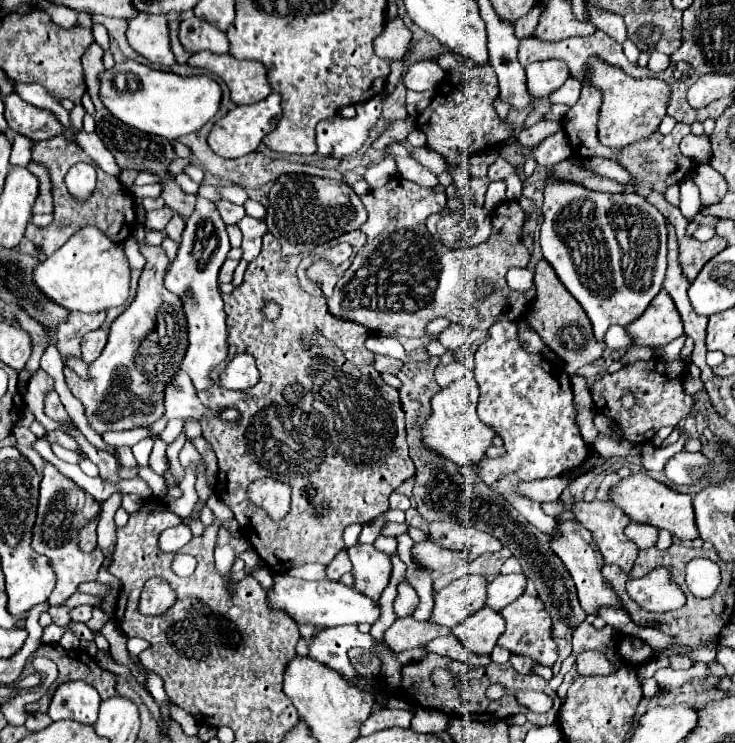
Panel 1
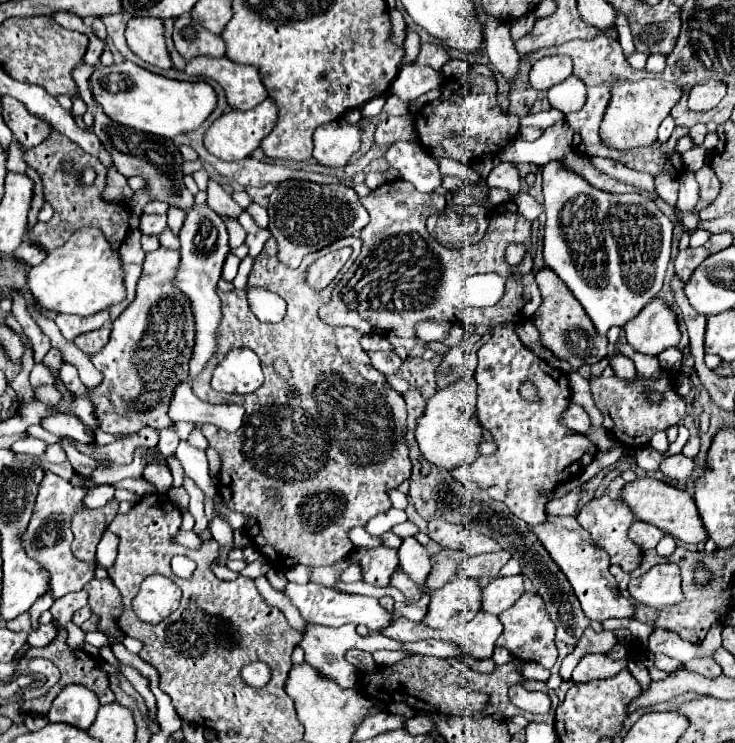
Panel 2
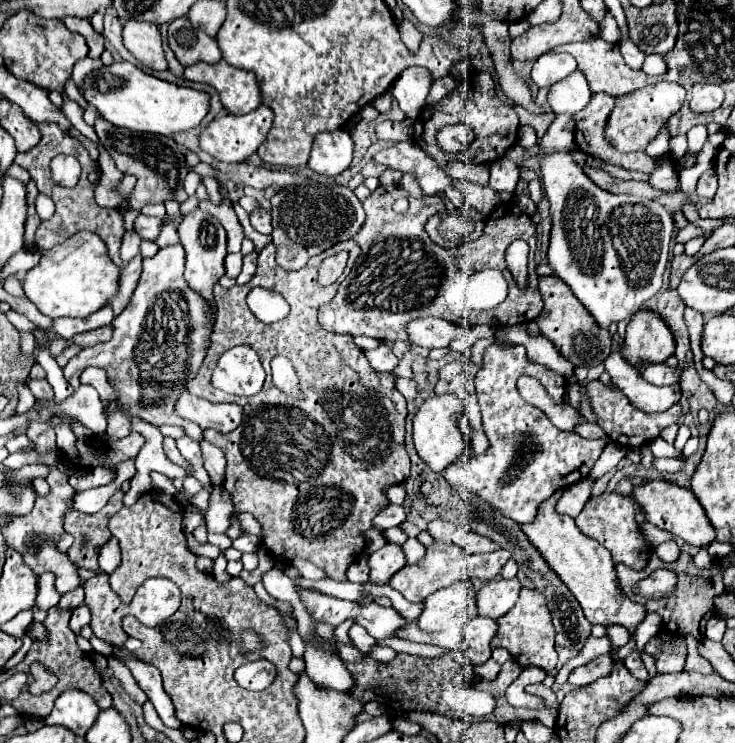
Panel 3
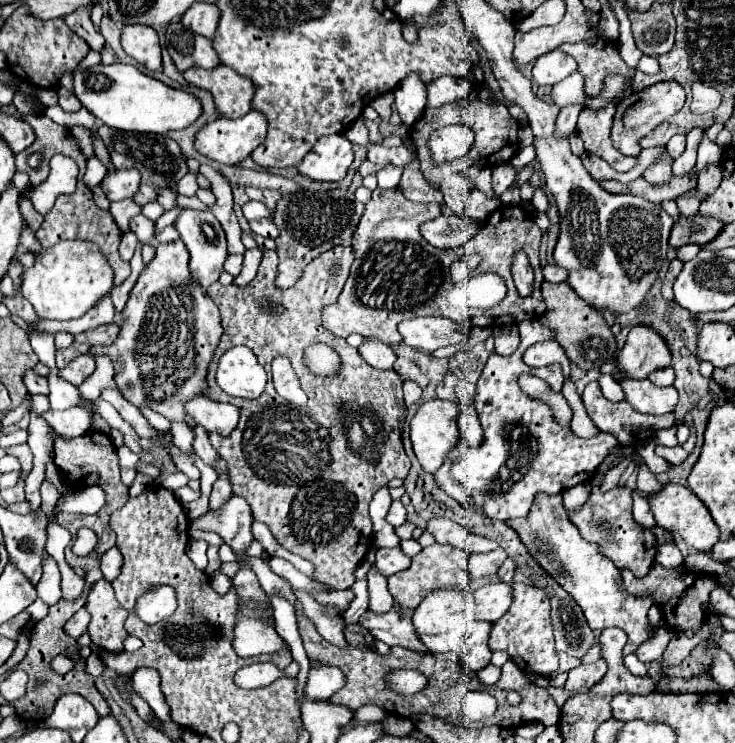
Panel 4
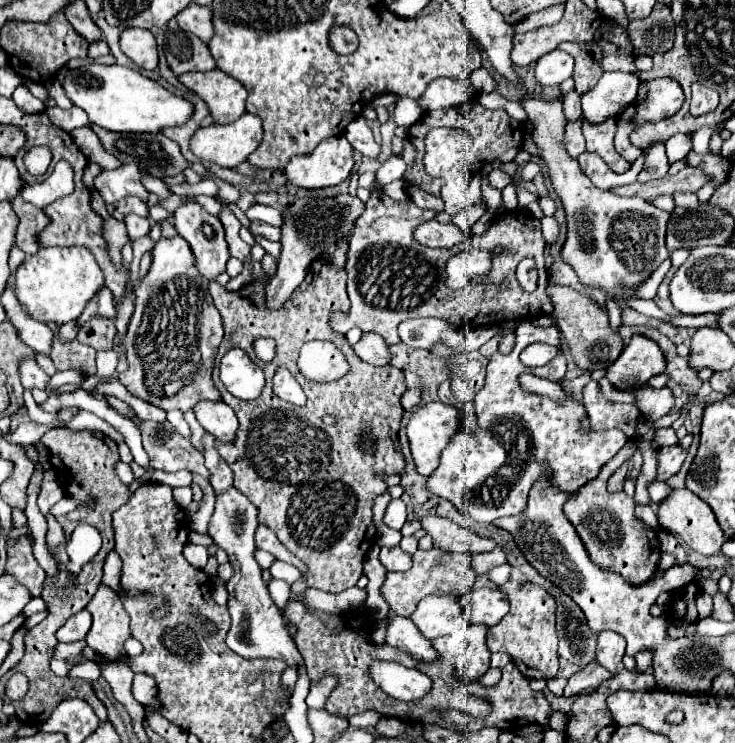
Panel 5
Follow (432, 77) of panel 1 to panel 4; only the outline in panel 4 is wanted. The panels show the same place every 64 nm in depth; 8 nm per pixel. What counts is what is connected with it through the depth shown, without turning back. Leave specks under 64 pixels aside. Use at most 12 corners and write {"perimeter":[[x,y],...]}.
{"perimeter":[[410,74],[394,90],[402,124],[426,108],[426,86]]}

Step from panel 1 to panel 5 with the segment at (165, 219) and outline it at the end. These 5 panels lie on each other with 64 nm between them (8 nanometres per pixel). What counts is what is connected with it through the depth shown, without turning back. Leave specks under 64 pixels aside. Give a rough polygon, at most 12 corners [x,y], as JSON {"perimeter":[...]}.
{"perimeter":[[136,214],[124,216],[130,240],[142,238],[150,222]]}

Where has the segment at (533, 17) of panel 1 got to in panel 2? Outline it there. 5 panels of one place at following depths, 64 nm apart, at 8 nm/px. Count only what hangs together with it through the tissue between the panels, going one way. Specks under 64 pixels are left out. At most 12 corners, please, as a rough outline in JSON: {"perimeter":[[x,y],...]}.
{"perimeter":[[522,16],[512,22],[510,36],[520,40],[520,36],[532,30],[536,16]]}

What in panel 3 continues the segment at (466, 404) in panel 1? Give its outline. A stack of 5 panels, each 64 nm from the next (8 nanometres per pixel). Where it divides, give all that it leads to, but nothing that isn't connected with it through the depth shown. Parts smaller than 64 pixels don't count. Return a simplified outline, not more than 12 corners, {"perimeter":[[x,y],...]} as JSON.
{"perimeter":[[428,398],[414,416],[416,452],[442,472],[464,452],[464,400]]}

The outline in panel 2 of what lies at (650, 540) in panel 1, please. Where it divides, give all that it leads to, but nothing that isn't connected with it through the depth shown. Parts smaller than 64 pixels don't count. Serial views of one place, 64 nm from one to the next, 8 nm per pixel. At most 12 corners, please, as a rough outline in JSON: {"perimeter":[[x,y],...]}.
{"perimeter":[[636,520],[630,538],[650,550],[664,538],[664,532],[652,524]]}

